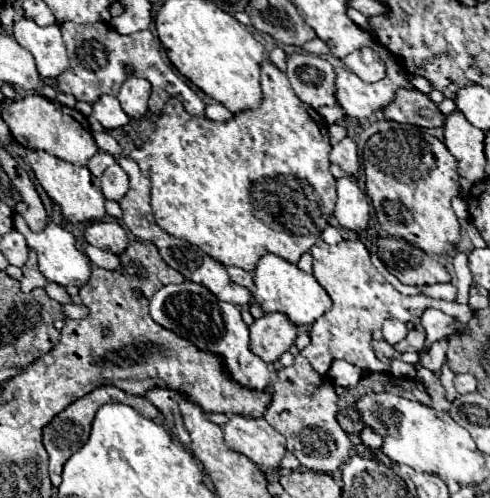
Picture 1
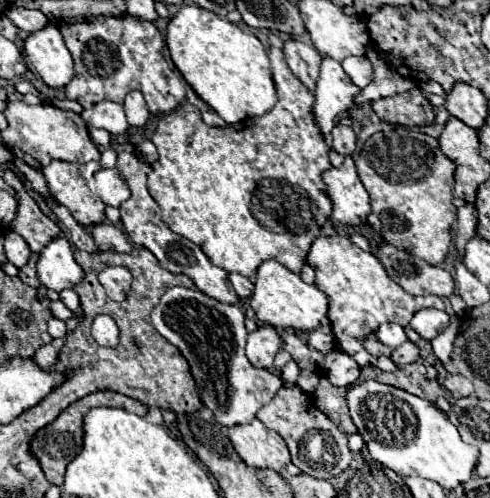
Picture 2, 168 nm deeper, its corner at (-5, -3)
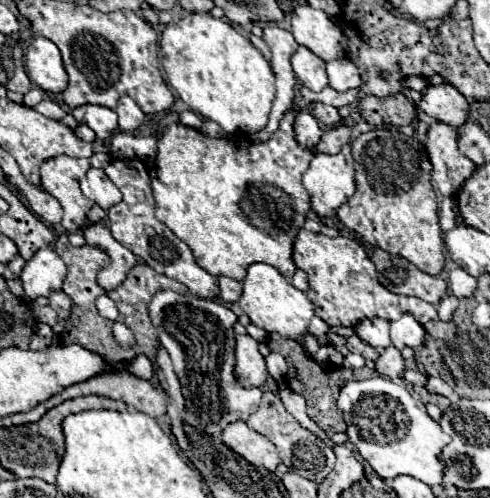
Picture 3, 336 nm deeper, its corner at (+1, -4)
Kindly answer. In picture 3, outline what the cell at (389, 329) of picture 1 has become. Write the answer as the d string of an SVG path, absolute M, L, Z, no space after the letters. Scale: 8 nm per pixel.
M373 318L373 320L361 320L359 324L353 326L355 334L369 346L373 348L387 348L391 346L391 338L389 338L389 322L381 320L381 318Z

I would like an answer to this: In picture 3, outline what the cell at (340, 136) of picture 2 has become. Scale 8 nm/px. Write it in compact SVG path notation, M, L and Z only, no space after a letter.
M311 102L311 114L327 128L331 126L337 126L341 122L341 116L337 112L335 106L329 106L329 104L321 104L321 102Z

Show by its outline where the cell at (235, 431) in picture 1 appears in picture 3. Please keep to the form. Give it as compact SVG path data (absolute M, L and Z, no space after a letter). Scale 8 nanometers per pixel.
M233 422L223 430L223 444L243 456L253 466L263 466L271 472L281 462L275 444L271 444L259 432L251 430L245 422Z

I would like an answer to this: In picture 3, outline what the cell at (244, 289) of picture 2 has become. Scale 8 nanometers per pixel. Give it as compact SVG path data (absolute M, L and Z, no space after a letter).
M219 276L219 296L223 302L237 302L241 296L241 282L233 280L233 278L225 278Z

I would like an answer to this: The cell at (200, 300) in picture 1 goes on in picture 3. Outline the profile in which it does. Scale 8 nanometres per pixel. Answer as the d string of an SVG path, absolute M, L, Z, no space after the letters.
M163 290L159 292L151 306L149 306L149 314L151 314L151 322L157 330L159 342L163 348L167 348L167 352L171 354L173 366L175 366L175 374L181 382L181 392L185 398L185 422L209 436L213 434L221 434L223 428L231 422L237 420L247 420L261 402L263 392L259 388L243 388L237 384L235 376L233 376L233 366L235 366L235 332L233 332L233 324L237 322L237 316L213 302L213 300L203 300L195 294L177 294L171 290Z

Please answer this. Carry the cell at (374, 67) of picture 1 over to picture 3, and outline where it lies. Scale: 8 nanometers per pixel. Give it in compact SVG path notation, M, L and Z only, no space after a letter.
M349 58L327 62L327 76L329 76L329 86L335 88L337 92L347 92L361 86L357 66Z

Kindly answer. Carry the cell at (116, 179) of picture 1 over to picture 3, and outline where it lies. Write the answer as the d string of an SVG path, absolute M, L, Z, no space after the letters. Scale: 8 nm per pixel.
M89 168L87 172L87 186L91 190L91 200L99 204L103 210L109 210L111 206L121 202L119 188L107 178L107 174L99 168Z

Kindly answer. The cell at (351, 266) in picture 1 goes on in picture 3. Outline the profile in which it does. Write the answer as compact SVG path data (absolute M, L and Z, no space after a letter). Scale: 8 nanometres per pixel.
M301 228L293 244L293 262L297 268L305 270L309 276L307 296L315 304L315 314L329 326L355 326L363 318L383 318L397 320L401 314L411 312L421 320L439 320L437 308L413 296L399 296L385 290L379 280L373 262L365 254L363 246L353 238L329 238L319 232L309 232Z

